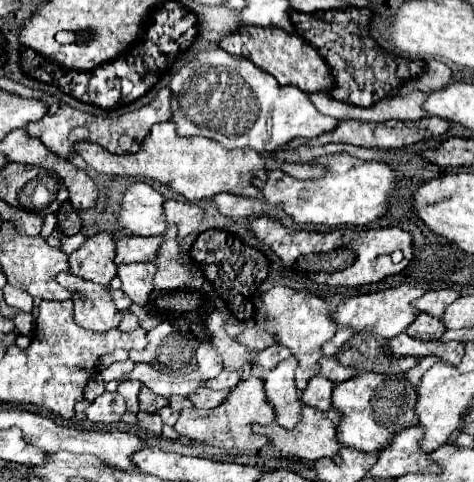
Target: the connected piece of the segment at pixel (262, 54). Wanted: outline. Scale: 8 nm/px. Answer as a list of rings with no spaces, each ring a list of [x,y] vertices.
[[[239,26],[235,32],[227,34],[219,46],[229,52],[229,54],[237,54],[241,58],[253,60],[253,64],[257,64],[259,68],[267,70],[269,74],[273,74],[277,78],[279,84],[291,84],[301,88],[303,92],[325,92],[333,86],[333,78],[331,72],[327,68],[327,64],[323,62],[323,58],[317,54],[317,50],[313,50],[313,46],[309,46],[303,38],[285,32],[285,30],[277,30],[275,26]]]

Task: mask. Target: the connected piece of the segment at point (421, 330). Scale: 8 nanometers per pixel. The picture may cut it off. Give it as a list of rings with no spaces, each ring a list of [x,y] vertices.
[[[419,314],[407,328],[407,334],[417,340],[439,340],[443,332],[445,332],[443,322],[429,314]]]

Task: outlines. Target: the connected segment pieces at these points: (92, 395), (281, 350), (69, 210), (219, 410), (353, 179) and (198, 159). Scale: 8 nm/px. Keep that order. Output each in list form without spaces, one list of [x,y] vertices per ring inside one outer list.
[[[99,373],[94,374],[88,381],[84,397],[90,402],[93,402],[97,396],[105,392],[105,382]]]
[[[273,344],[273,346],[269,346],[269,348],[261,350],[261,352],[257,352],[255,358],[253,358],[253,364],[259,366],[259,368],[263,368],[263,370],[271,370],[271,368],[275,368],[283,358],[289,358],[289,356],[291,356],[291,352],[289,352],[285,346]]]
[[[63,202],[61,210],[57,210],[55,216],[57,216],[57,226],[59,226],[61,234],[73,236],[73,234],[77,234],[81,230],[79,214],[77,214],[77,210],[69,202]]]
[[[249,378],[249,380],[241,380],[231,390],[227,400],[213,410],[197,410],[197,408],[181,410],[181,416],[173,428],[185,438],[205,442],[209,446],[215,446],[215,444],[221,446],[227,442],[229,446],[235,446],[241,452],[255,452],[255,450],[261,450],[269,442],[267,438],[251,432],[251,424],[255,424],[255,422],[257,424],[271,424],[273,422],[273,408],[265,400],[263,380]]]
[[[349,154],[323,156],[315,160],[325,168],[325,176],[317,180],[297,180],[281,168],[267,170],[267,182],[261,188],[265,202],[283,206],[283,212],[295,224],[319,224],[319,226],[365,226],[375,222],[387,212],[389,194],[395,186],[395,172],[375,160],[359,160]]]
[[[173,122],[155,124],[149,138],[145,138],[139,152],[135,154],[109,154],[101,146],[95,146],[89,142],[77,142],[77,146],[73,146],[73,152],[77,152],[97,172],[111,174],[111,176],[153,178],[169,186],[173,192],[181,194],[189,202],[201,200],[201,198],[213,198],[219,192],[257,198],[259,188],[255,184],[255,176],[259,170],[265,168],[265,162],[259,152],[225,150],[219,142],[201,138],[201,136],[181,138],[175,134]]]

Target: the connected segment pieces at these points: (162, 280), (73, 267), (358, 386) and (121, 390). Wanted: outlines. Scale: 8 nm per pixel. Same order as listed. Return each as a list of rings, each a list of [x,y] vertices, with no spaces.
[[[169,224],[161,242],[161,250],[157,250],[153,264],[157,266],[155,270],[155,288],[157,290],[179,290],[183,284],[189,282],[191,272],[185,264],[179,260],[179,244],[177,244],[177,226]]]
[[[99,232],[95,236],[89,236],[81,248],[69,256],[69,272],[95,284],[107,286],[117,274],[117,264],[113,260],[115,240],[109,232]]]
[[[357,374],[333,388],[333,410],[341,414],[337,426],[337,440],[343,448],[357,448],[359,452],[377,452],[389,444],[393,434],[415,426],[415,386],[403,374]]]
[[[137,380],[120,381],[117,392],[125,398],[126,412],[121,416],[123,422],[127,424],[137,424],[137,412],[139,412],[139,404],[137,404],[137,396],[143,384]]]

